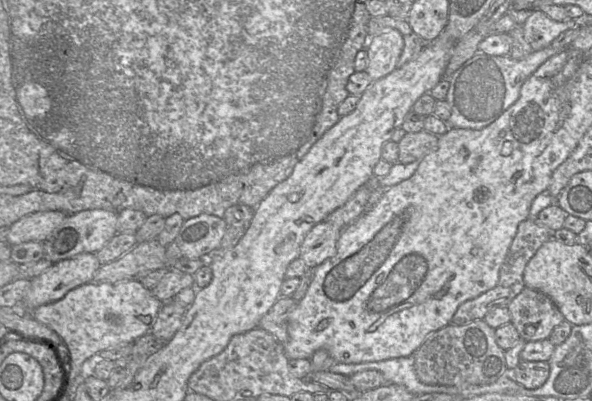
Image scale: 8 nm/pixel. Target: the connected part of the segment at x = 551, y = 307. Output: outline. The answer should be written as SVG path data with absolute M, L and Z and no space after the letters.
M526 287L507 308L511 323L526 342L548 339L553 329L565 320L547 295Z

